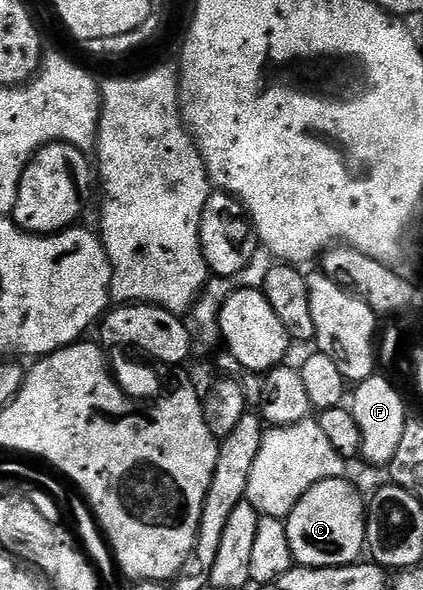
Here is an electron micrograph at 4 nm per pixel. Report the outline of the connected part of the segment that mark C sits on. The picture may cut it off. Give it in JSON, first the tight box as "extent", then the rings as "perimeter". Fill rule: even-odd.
{"extent":[285,477,367,569],"perimeter":[[[342,477],[316,483],[285,518],[288,547],[292,547],[295,562],[308,569],[355,564],[366,549],[367,508],[367,502],[364,497],[362,501],[357,487],[349,485]]]}

